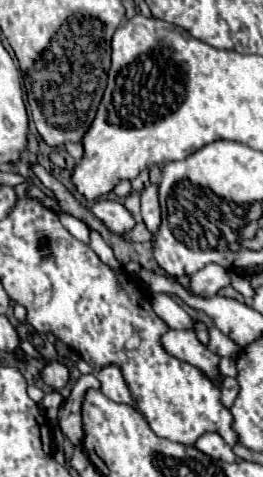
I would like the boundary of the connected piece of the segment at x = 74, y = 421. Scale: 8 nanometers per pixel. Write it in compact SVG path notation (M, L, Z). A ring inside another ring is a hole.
M90 378L86 380L80 380L78 386L72 388L70 396L66 398L62 410L60 410L60 416L58 416L58 424L60 424L60 430L62 434L74 444L78 446L82 442L82 418L80 418L80 404L82 404L82 394L86 388L100 388L100 382L98 380L92 380ZM80 386L80 390L78 390Z

